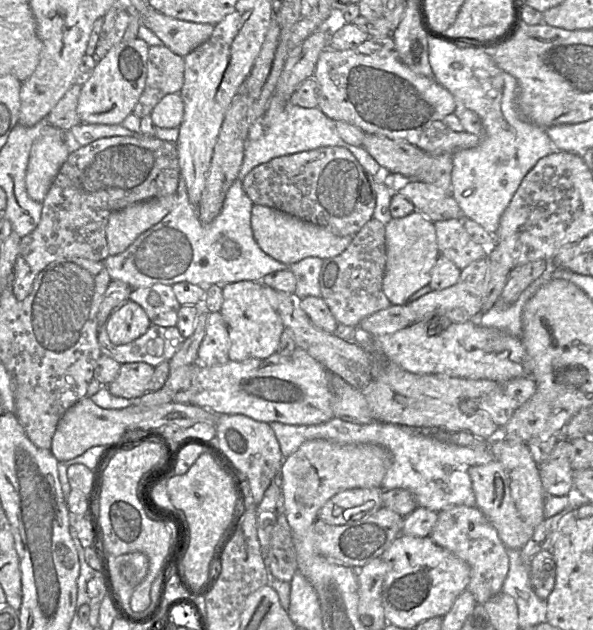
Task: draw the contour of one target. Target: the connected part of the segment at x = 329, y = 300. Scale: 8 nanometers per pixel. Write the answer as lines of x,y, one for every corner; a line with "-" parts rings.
373,218
354,235
349,246
341,254
323,259
319,275
320,297
338,323
358,327
366,317
392,305
383,292
385,269
385,225

